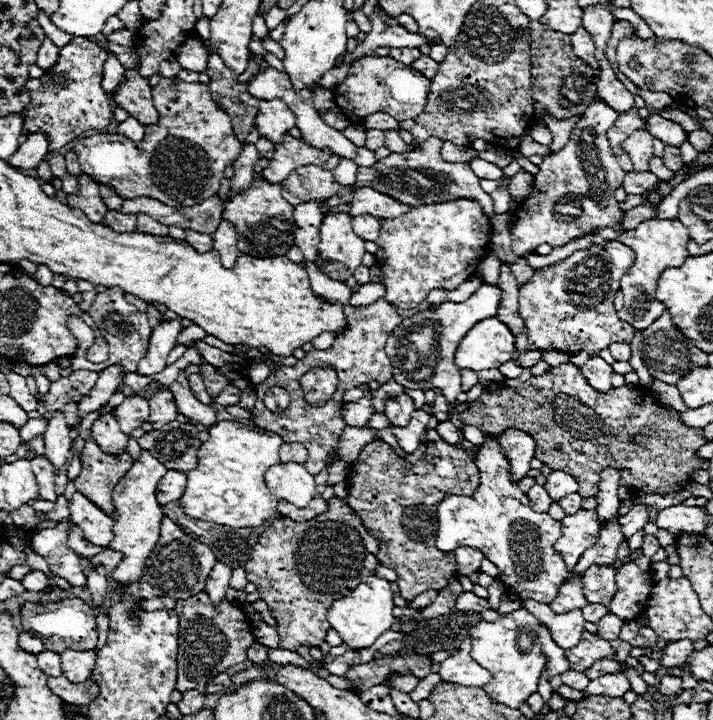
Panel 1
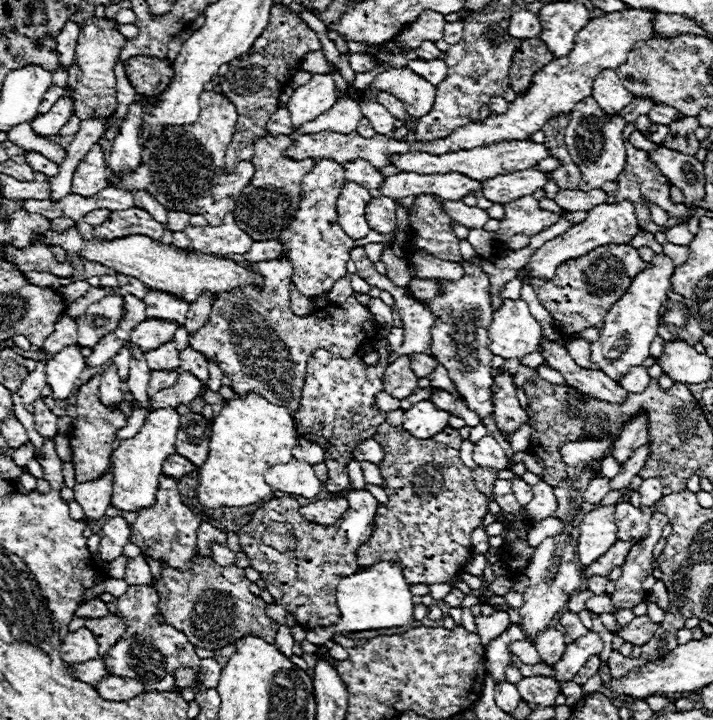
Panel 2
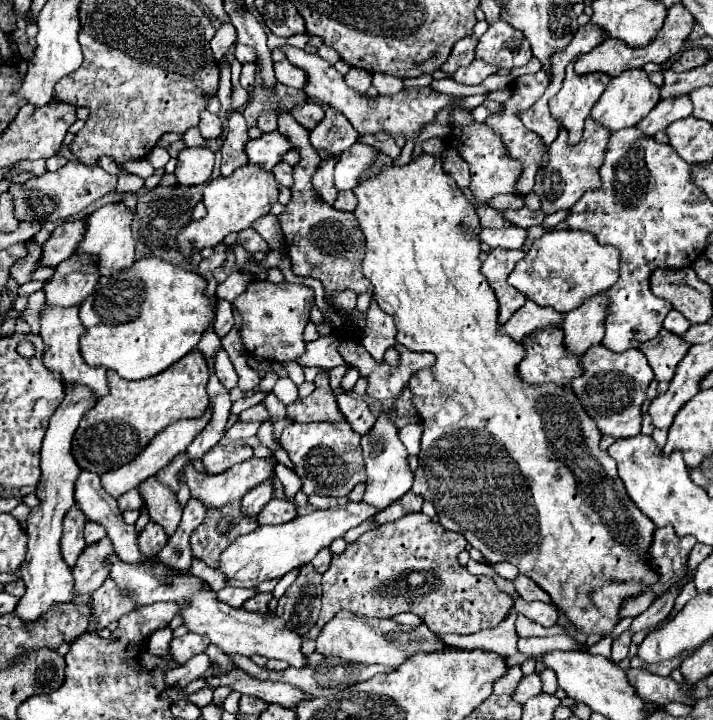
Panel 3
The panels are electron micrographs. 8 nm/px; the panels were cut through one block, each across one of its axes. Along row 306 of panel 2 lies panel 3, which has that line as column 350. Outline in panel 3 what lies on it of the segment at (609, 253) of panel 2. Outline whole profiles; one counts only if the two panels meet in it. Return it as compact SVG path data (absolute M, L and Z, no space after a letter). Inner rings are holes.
M408 514L396 522L388 522L380 528L364 532L354 544L348 544L342 556L334 556L330 568L322 576L322 612L318 618L318 628L322 628L340 610L350 610L362 616L390 618L400 612L418 614L426 620L426 626L436 634L474 634L484 628L498 626L514 606L514 600L500 592L492 578L472 576L460 562L458 554L466 548L466 540L440 528L426 514Z

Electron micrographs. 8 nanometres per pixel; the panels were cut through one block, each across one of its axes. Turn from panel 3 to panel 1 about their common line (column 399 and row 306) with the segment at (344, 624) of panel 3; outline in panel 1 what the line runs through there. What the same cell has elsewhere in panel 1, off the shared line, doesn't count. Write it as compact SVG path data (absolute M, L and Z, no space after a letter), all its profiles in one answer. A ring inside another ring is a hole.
M644 220L640 223L638 228L634 230L616 232L616 230L610 230L610 228L604 227L598 229L593 234L588 234L584 238L574 238L572 242L568 242L566 246L560 246L560 248L554 248L552 254L548 256L538 256L538 254L526 254L524 258L528 260L528 264L532 268L544 268L544 266L550 266L558 260L564 260L568 258L570 254L574 254L576 250L582 250L582 248L588 248L594 244L601 244L605 241L624 242L628 248L632 248L636 252L636 260L634 264L630 266L630 270L624 274L622 282L620 282L620 288L624 292L624 308L618 310L618 318L628 322L632 328L636 330L646 330L664 310L666 306L654 298L656 294L656 284L658 284L658 278L660 274L666 270L666 268L672 268L672 266L680 266L686 258L688 258L688 250L686 250L686 244L688 244L688 230L682 226L680 220Z

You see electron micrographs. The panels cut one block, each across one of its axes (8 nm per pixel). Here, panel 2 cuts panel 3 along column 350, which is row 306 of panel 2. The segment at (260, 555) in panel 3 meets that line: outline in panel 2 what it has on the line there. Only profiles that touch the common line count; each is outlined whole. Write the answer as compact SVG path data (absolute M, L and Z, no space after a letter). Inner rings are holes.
M504 300L488 326L490 352L502 358L522 358L540 346L542 328L524 300Z

